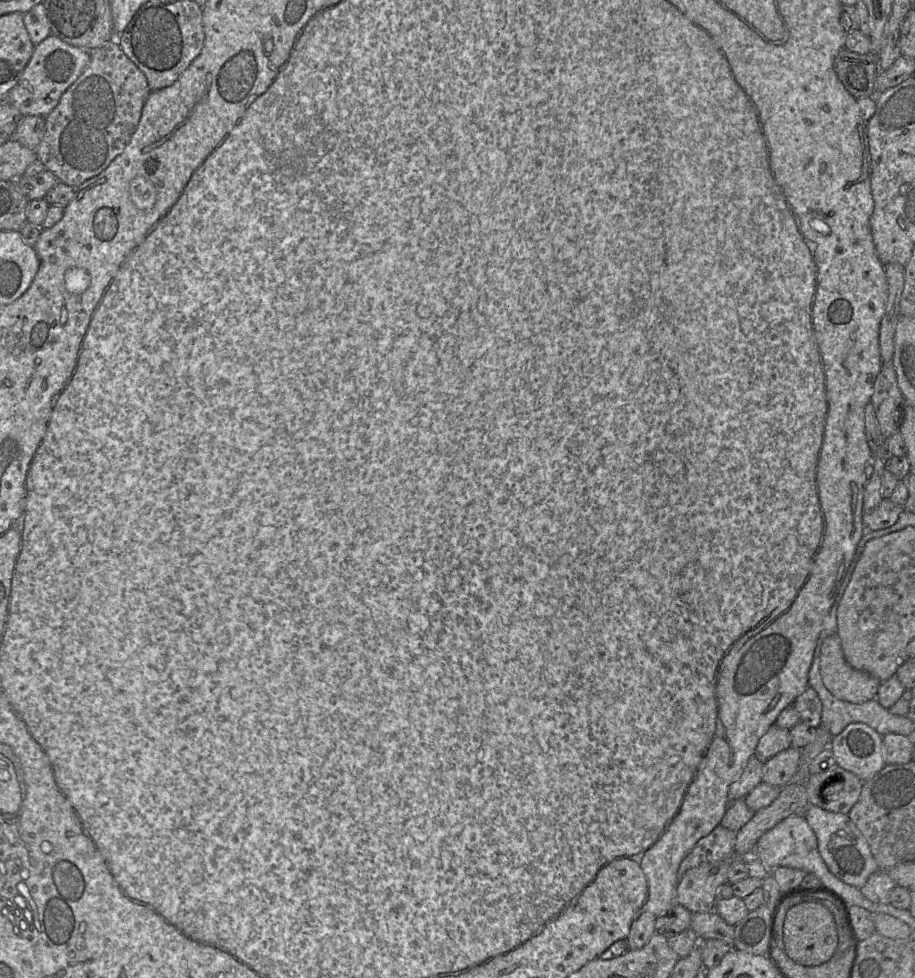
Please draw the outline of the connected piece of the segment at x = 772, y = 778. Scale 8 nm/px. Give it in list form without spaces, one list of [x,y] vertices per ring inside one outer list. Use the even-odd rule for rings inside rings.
[[[789,747],[764,762],[762,782],[783,788],[795,780],[801,749]]]

